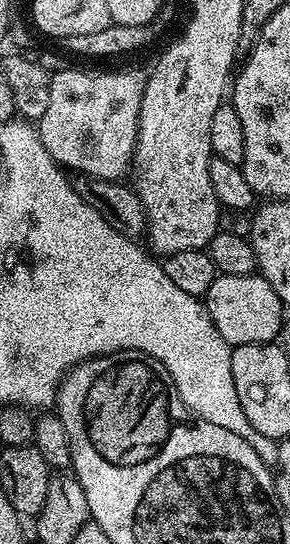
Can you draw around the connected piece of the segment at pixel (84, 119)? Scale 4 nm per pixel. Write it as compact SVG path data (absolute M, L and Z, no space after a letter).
M59 70L51 74L49 84L49 104L45 108L45 116L37 120L37 129L41 144L45 144L45 152L53 156L53 160L68 171L75 170L76 175L87 174L91 178L100 178L114 182L122 179L123 173L130 171L133 166L135 156L135 141L137 140L137 128L139 127L139 113L141 112L141 100L143 99L143 89L147 83L144 71L139 70L119 70L116 74L102 74L99 70Z

